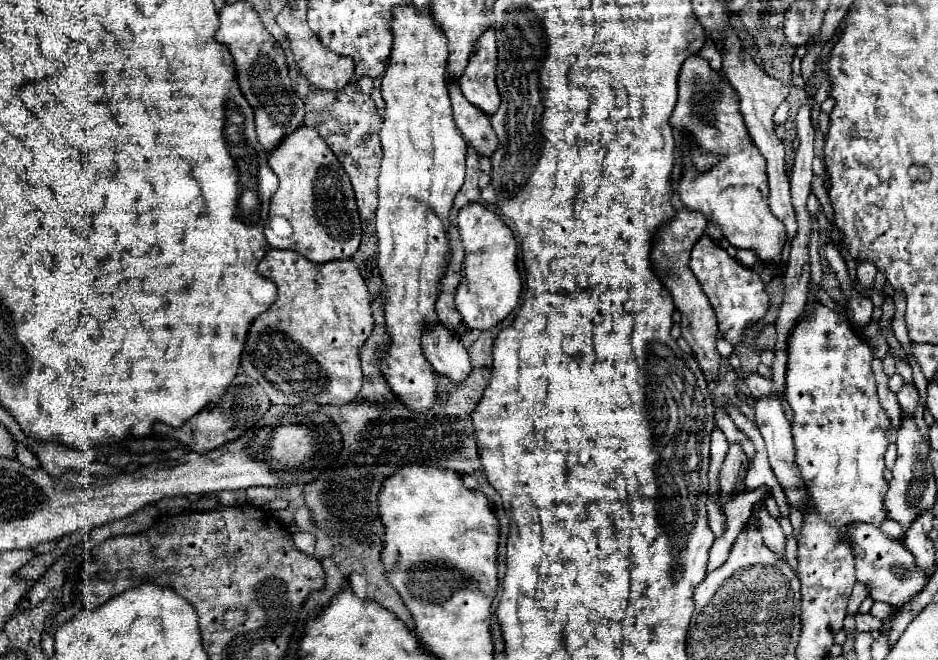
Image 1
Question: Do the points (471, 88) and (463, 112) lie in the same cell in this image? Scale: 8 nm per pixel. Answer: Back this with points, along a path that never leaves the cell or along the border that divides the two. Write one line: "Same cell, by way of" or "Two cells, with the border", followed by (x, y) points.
Two cells, with the border (457, 81), (466, 100), (475, 109), (481, 110), (481, 113), (487, 114), (487, 117), (490, 117)

